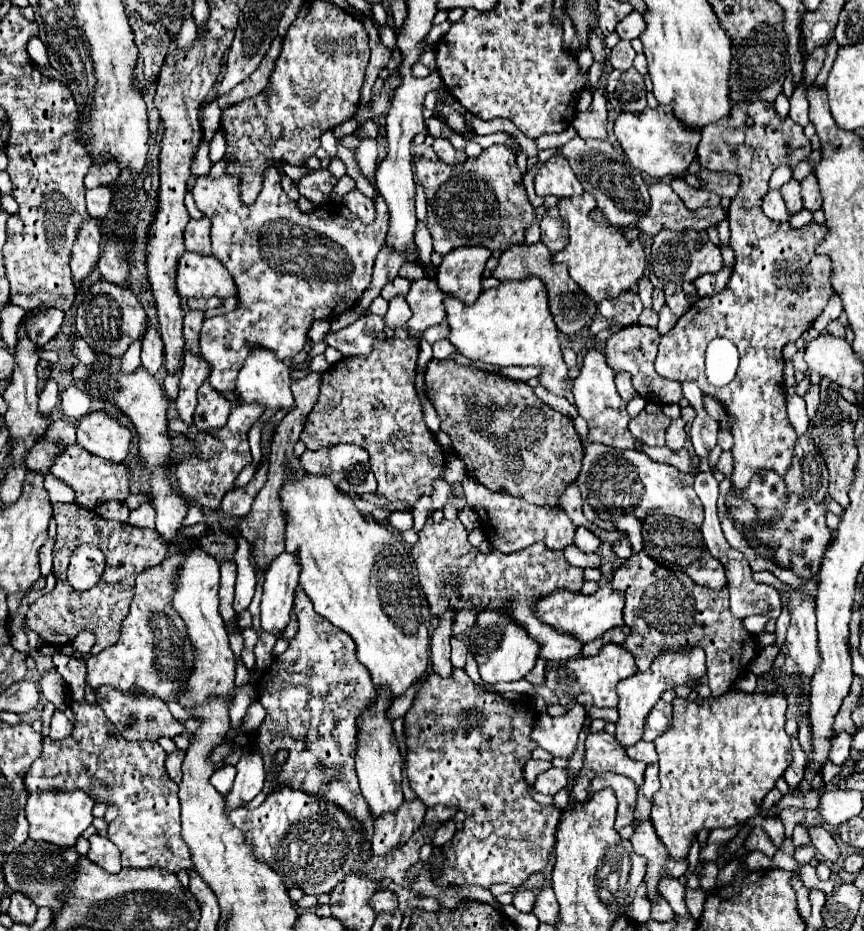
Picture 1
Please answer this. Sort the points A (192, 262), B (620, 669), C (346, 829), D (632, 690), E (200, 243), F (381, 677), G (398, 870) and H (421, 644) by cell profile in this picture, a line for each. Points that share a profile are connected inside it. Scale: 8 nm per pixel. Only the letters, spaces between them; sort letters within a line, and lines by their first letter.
A
B
C G
D
E
F H

